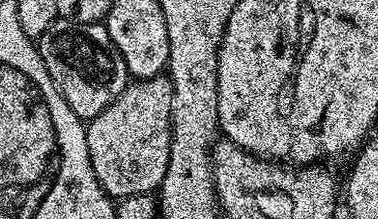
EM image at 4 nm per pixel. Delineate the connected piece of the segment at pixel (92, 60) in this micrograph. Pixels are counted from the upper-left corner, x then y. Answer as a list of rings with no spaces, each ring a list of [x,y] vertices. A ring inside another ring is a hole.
[[[58,17],[36,40],[37,52],[41,55],[43,65],[51,77],[51,81],[59,89],[63,101],[71,105],[71,109],[83,121],[94,119],[131,81],[131,76],[119,49],[115,49],[115,41],[107,33],[104,22],[76,23],[70,19]]]

